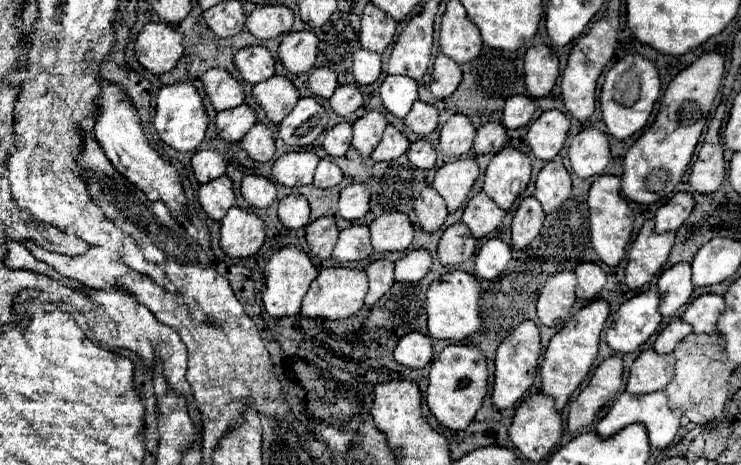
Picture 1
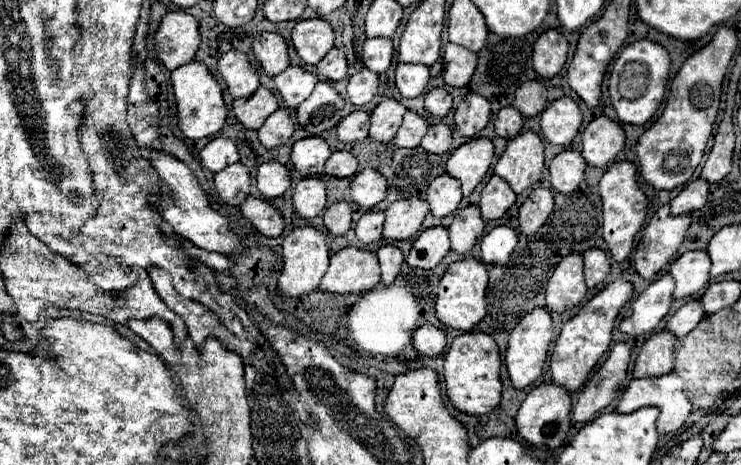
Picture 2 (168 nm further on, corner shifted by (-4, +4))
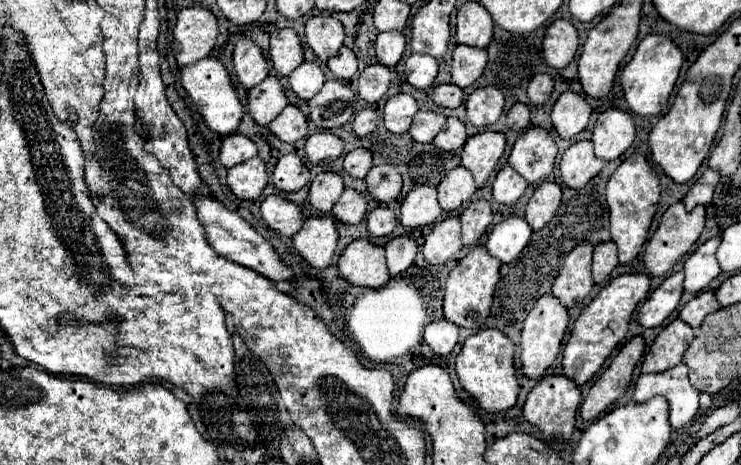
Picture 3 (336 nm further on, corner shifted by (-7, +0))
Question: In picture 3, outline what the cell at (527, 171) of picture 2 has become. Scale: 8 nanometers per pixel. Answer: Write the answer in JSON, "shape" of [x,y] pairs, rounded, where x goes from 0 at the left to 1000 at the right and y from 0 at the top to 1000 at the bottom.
{"shape":[[[715,275],[694,305],[686,357],[694,361],[713,396],[729,396],[745,374],[750,327],[745,288],[731,275]]]}

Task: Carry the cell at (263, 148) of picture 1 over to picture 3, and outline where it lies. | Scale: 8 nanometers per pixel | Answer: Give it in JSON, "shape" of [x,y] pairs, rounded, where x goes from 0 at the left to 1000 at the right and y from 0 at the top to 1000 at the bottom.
{"shape":[[[386,228],[381,237],[378,249],[372,249],[367,262],[364,262],[364,284],[370,292],[375,292],[381,305],[389,305],[389,310],[397,310],[402,305],[405,297],[413,292],[416,284],[416,262],[413,262],[413,249],[408,237],[402,237],[399,228]]]}

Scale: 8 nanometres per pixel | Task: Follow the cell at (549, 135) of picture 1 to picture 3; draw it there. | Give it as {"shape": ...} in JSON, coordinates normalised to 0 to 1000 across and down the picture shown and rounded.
{"shape":[[[761,198],[745,232],[745,275],[756,297],[769,301],[794,271],[796,241],[796,224],[783,202]]]}

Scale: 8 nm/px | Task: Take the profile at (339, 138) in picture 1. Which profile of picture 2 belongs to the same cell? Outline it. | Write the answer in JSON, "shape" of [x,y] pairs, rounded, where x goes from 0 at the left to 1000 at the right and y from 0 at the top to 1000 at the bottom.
{"shape":[[[482,237],[474,241],[471,249],[466,249],[457,271],[455,271],[455,292],[460,305],[482,305],[482,301],[493,301],[493,292],[498,292],[498,241]]]}

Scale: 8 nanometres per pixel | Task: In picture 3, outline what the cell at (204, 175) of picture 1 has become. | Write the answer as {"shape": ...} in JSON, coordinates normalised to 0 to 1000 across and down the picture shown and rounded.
{"shape":[[[310,288],[302,297],[300,314],[297,314],[297,353],[310,366],[313,357],[343,340],[345,335],[345,310],[324,288]]]}

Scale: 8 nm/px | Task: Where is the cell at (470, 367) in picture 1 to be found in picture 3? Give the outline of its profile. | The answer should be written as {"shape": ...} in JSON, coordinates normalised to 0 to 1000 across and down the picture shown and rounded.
{"shape":[[[648,710],[632,723],[615,770],[615,804],[623,834],[653,886],[677,886],[699,860],[699,817],[694,800],[694,740],[672,710]]]}

